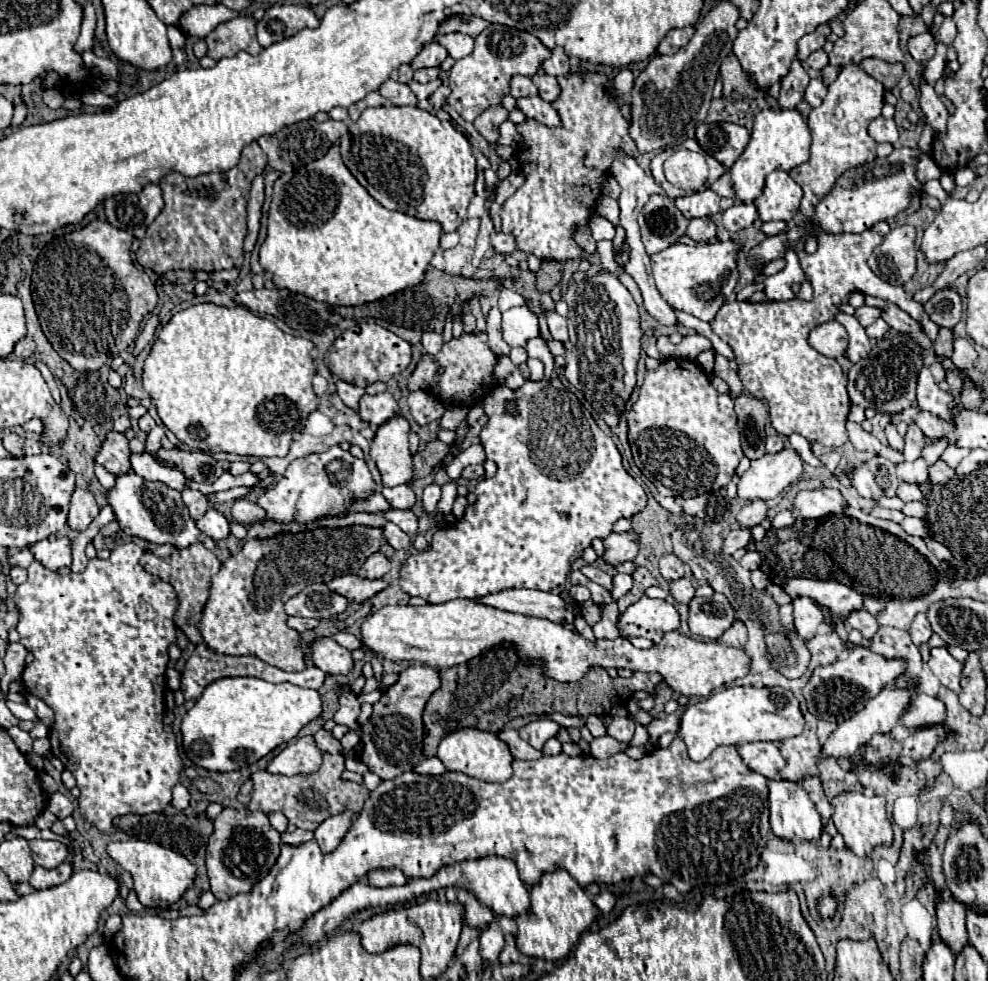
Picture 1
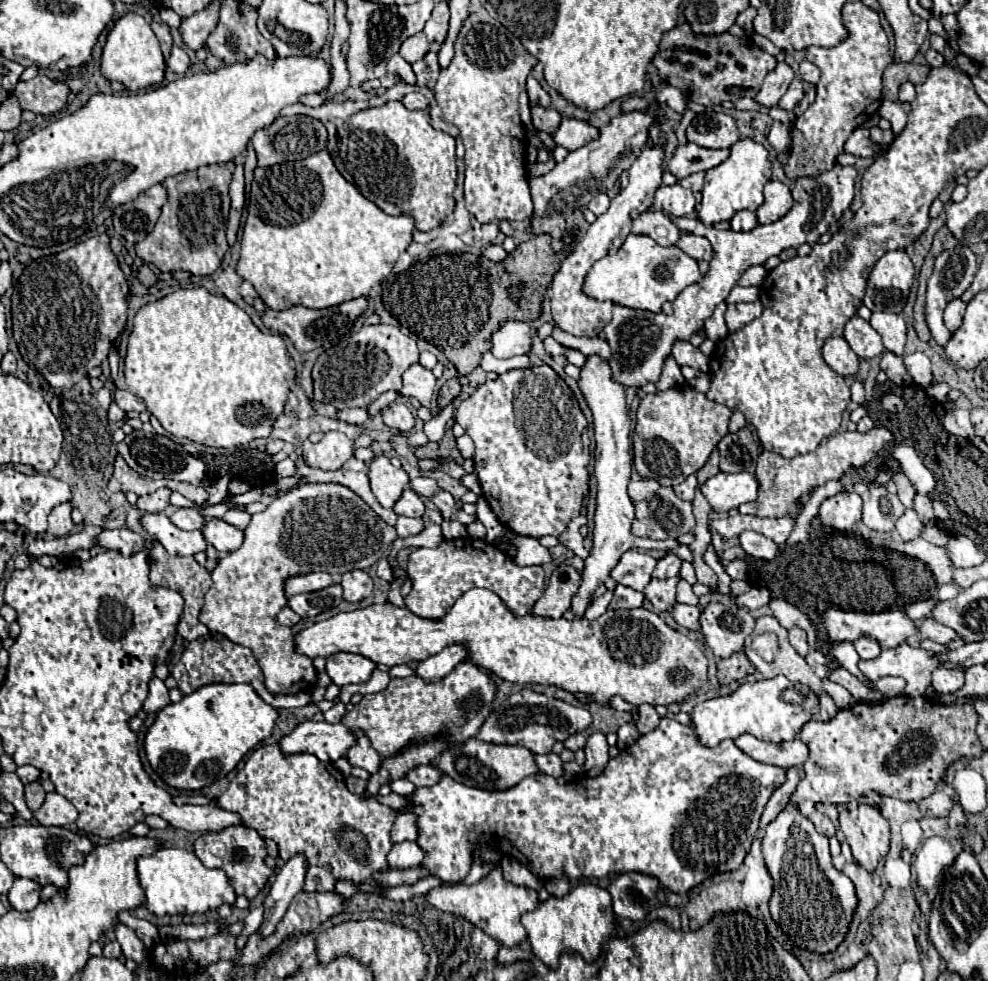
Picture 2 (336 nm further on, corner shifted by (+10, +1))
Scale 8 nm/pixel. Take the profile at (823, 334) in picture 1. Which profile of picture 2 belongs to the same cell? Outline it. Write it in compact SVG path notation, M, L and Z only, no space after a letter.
M833 336L823 344L823 358L831 370L835 370L841 376L851 376L857 374L859 368L859 358L857 354L849 348L847 340L841 336Z

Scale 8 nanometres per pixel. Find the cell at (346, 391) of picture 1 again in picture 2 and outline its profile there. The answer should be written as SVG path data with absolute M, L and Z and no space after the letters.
M347 408L347 410L339 410L337 418L347 424L363 424L369 418L369 412L367 408Z

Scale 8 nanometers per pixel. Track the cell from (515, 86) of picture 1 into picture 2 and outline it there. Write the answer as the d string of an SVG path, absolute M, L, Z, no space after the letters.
M529 104L529 110L531 110L531 120L533 120L533 126L551 134L553 130L557 130L559 122L561 122L561 114L549 106L549 108L543 108L539 104Z

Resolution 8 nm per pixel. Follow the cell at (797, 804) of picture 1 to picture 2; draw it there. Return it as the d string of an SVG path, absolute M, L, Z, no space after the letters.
M789 802L767 826L763 856L773 878L773 896L769 902L773 920L799 948L817 954L835 950L847 934L857 896L853 882L831 864L827 836L819 834L813 822Z

